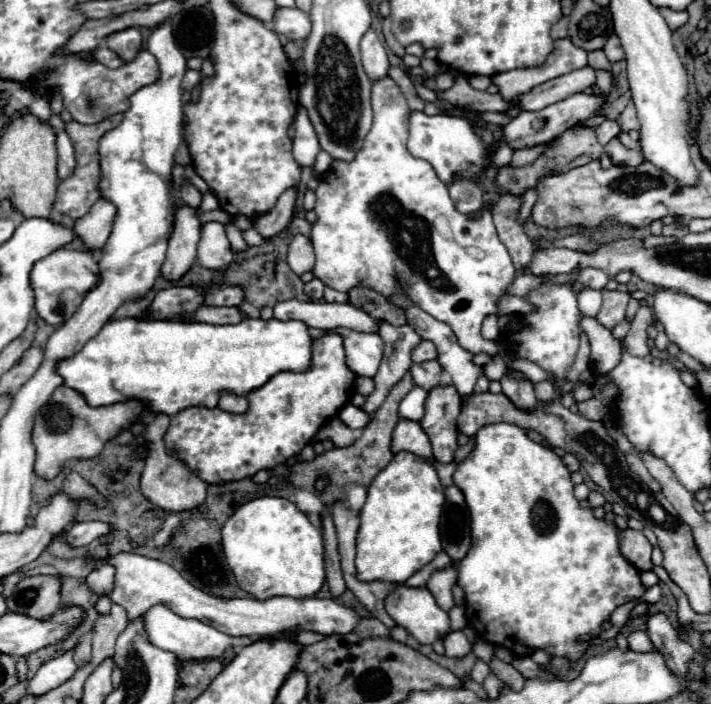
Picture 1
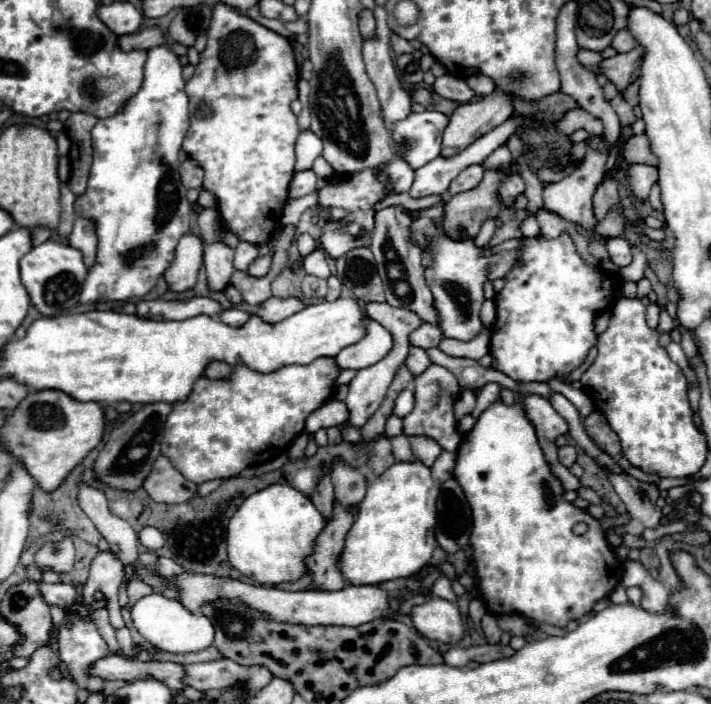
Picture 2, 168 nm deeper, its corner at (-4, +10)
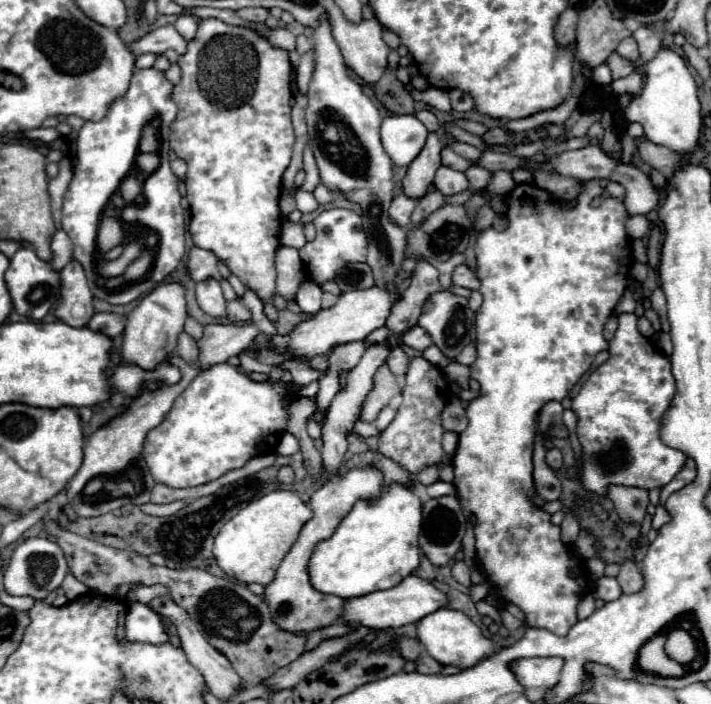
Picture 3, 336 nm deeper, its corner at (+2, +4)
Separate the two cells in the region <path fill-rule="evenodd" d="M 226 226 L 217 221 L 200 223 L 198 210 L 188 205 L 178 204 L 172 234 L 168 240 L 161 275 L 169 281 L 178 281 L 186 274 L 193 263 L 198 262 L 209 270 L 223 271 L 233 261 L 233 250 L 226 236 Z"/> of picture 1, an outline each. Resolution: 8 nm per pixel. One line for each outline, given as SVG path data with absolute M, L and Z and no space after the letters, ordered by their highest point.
M178 204L165 260L161 267L163 278L169 281L178 281L197 261L201 226L197 209Z
M217 221L202 223L196 262L204 268L223 271L232 263L234 253L226 236L226 228Z

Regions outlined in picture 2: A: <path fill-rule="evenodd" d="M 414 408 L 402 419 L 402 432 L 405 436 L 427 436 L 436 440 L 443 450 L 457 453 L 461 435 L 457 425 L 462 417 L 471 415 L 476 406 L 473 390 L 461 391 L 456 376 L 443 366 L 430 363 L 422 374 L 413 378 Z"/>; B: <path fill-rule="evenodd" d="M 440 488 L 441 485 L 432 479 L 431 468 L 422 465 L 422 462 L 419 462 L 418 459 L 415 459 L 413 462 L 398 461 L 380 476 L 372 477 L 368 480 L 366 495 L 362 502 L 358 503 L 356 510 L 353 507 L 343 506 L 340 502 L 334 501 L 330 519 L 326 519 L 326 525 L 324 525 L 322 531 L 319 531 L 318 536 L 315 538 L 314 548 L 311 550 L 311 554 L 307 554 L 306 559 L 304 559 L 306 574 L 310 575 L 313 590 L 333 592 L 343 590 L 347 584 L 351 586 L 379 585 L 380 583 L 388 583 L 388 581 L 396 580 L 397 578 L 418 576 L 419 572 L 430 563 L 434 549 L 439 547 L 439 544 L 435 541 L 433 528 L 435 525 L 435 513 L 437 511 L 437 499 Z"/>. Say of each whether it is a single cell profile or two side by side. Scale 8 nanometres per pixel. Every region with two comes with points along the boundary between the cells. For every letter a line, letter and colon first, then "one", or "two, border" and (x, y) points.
A: two, border (461, 391), (453, 406), (453, 417), (458, 423)
B: two, border (356, 510), (353, 522), (343, 537), (342, 549), (337, 558), (337, 569), (348, 583)

